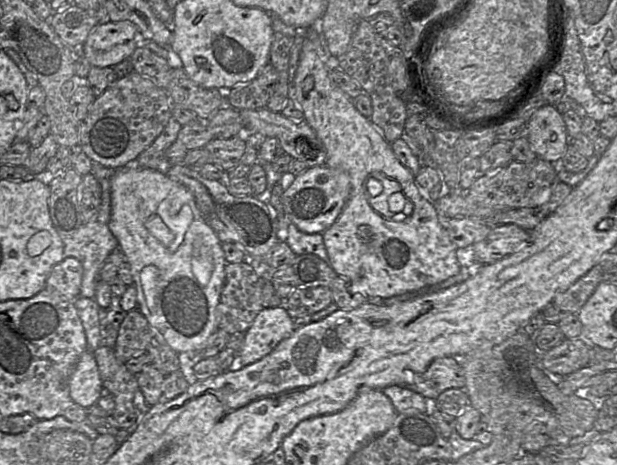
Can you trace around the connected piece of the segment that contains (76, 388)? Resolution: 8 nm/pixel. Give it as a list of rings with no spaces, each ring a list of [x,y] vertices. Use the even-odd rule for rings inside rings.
[[[91,351],[84,352],[69,378],[71,401],[86,409],[97,403],[103,385],[97,363]]]

